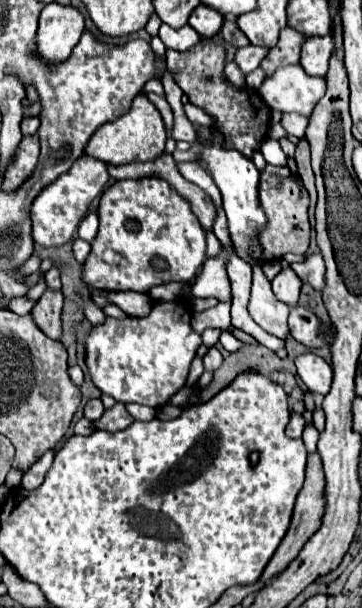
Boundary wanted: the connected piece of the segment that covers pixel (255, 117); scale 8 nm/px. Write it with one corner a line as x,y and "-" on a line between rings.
202,39
192,49
180,53
174,49
166,49
168,69
174,73
182,91
190,97
190,103
202,107
208,115
214,117
216,129
224,133
226,147
234,147
242,151
246,157
252,157
254,149
260,147
270,119
270,109
262,103
260,95
252,89
234,89
222,79
224,69
224,47
214,45
212,39

